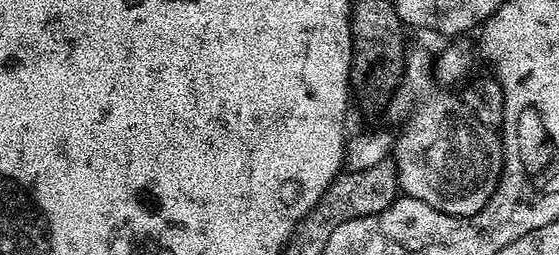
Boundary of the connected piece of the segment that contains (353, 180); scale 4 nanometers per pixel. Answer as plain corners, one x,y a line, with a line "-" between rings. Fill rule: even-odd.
385,161
373,168
361,171
341,173
332,180
332,184
324,190
324,195
309,211
308,216
296,227
296,234
302,239
312,236
316,227
322,222
323,232
332,234
338,225
355,218
370,217
371,214
388,210
398,198
397,168
391,162

